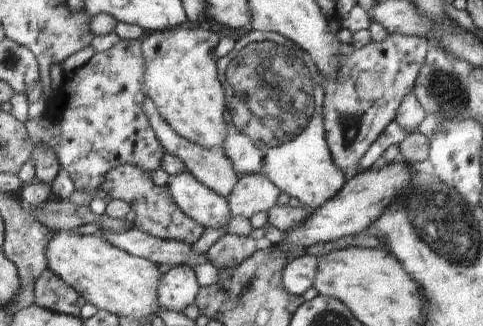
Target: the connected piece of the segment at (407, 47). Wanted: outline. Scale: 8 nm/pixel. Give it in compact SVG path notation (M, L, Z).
M389 33L388 37L380 42L371 40L352 55L340 57L340 69L336 77L332 77L332 81L330 77L324 77L324 126L327 129L327 143L335 164L348 177L362 169L360 161L399 115L402 102L414 89L430 46L430 40L426 38Z

